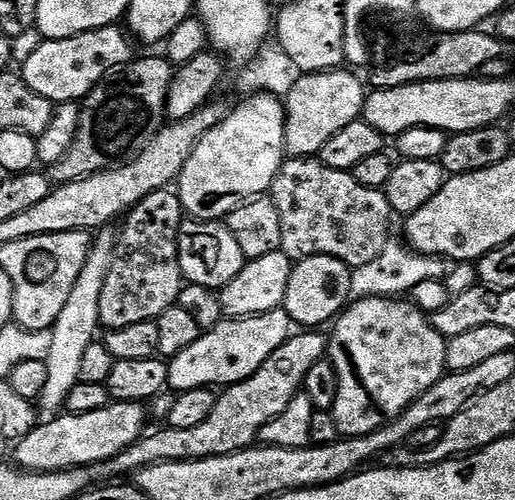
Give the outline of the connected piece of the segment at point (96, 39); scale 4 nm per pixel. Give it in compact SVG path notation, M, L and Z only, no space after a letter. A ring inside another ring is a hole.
M118 25L101 27L95 31L85 31L67 39L47 39L39 42L38 47L32 53L32 57L28 57L26 62L21 64L20 74L22 80L32 90L40 93L40 97L48 97L50 102L55 105L81 101L85 99L93 87L97 87L99 83L109 76L106 75L109 71L114 71L117 67L124 66L126 62L128 62L127 64L131 62L129 42L131 43L131 40L128 38L127 32Z

